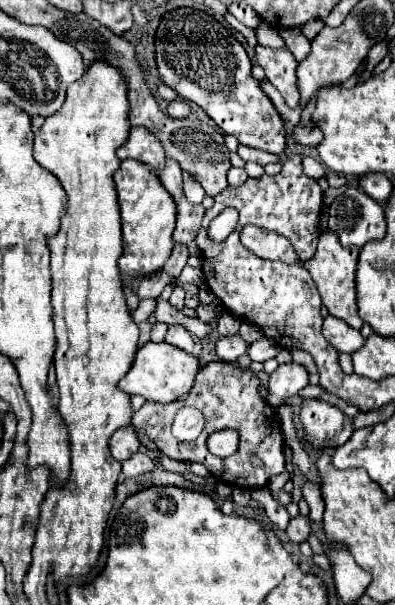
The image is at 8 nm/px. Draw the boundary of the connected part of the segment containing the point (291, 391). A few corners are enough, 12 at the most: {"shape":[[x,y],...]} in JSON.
{"shape":[[279,364],[267,384],[267,404],[279,408],[309,384],[299,364]]}

